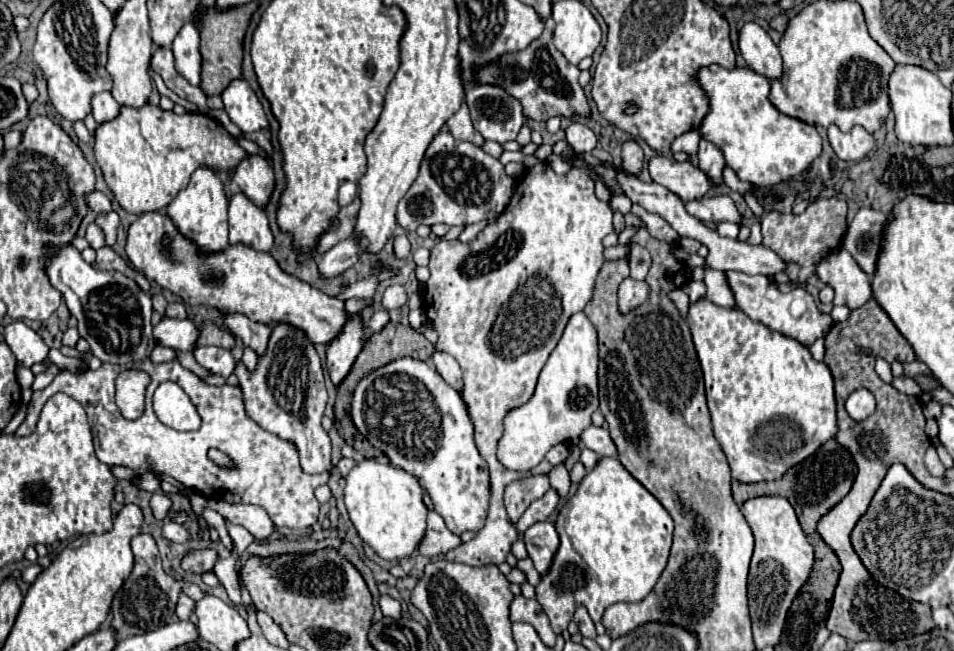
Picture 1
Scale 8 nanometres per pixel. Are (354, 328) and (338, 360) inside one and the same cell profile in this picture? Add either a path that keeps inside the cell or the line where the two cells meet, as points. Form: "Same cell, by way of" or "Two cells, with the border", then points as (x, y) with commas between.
Same cell, by way of (344, 344)

